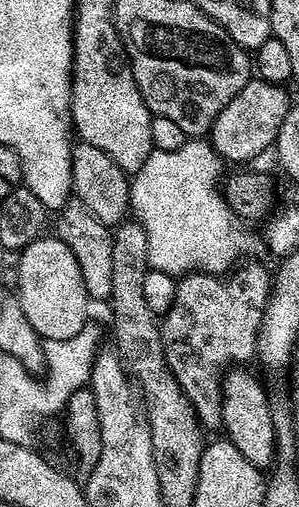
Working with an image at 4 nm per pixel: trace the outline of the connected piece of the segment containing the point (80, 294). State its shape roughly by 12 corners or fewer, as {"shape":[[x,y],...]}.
{"shape":[[69,246],[17,258],[16,295],[43,341],[72,339],[90,299]]}

